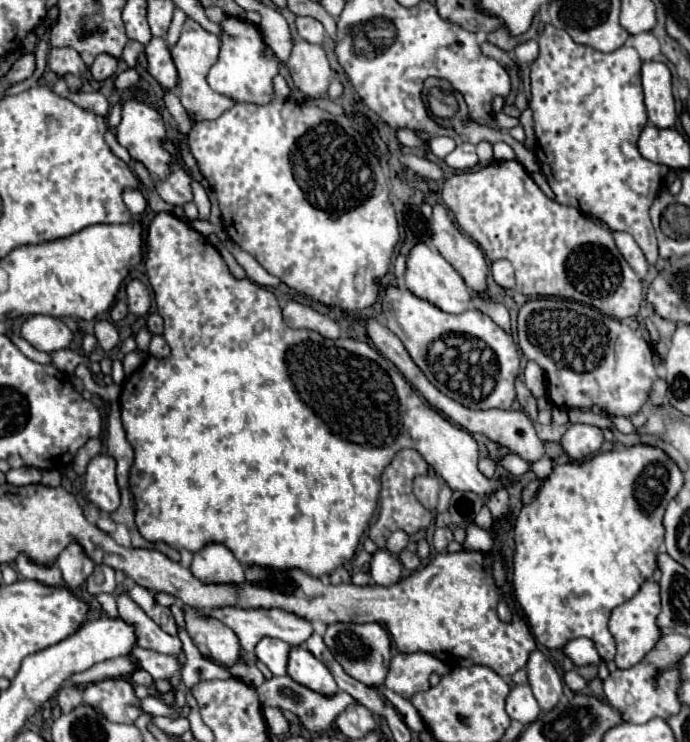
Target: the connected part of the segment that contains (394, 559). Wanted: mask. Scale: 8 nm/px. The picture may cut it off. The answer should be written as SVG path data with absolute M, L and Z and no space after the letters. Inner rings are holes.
M378 549L370 563L370 575L378 585L390 586L398 583L402 577L402 563L398 555L388 553L386 549Z

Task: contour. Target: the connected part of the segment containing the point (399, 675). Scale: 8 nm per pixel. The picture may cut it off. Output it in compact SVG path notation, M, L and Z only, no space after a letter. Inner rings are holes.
M398 653L392 657L384 687L410 699L418 691L428 691L430 673L446 675L450 669L430 653Z

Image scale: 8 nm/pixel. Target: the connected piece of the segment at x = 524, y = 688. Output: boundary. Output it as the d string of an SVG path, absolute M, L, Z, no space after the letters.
M516 685L510 691L510 695L506 699L506 713L524 725L530 725L538 717L540 705L534 699L528 685Z

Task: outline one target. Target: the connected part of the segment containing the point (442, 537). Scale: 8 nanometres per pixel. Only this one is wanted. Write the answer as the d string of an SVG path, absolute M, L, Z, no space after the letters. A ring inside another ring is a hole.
M448 527L436 529L436 533L434 533L434 547L436 547L436 551L438 551L438 553L446 551L446 545L448 545L452 539L454 539L452 529L448 529Z

